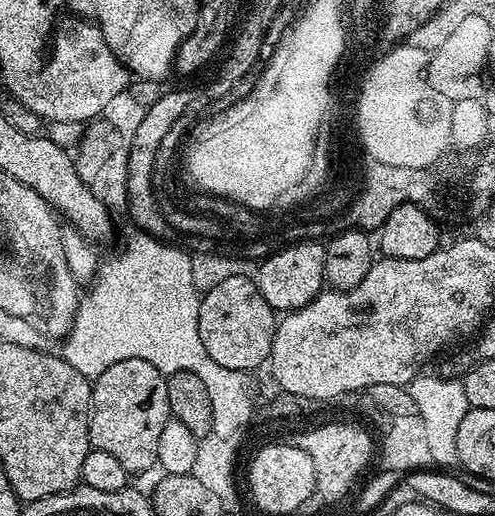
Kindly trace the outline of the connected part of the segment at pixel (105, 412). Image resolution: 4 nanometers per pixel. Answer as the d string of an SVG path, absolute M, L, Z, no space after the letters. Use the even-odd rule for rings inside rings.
M123 358L123 362L115 362L115 366L107 366L103 374L92 381L93 405L89 408L89 443L94 448L112 454L131 474L145 472L157 463L159 454L159 434L163 426L171 419L167 402L167 379L151 362L143 362L143 358Z

